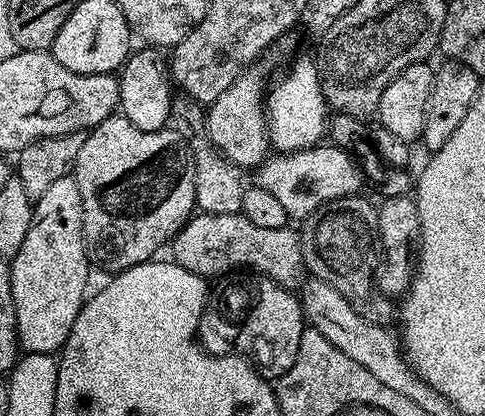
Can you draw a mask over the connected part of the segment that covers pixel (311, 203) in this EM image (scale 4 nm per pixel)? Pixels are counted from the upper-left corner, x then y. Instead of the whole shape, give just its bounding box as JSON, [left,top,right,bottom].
[256,145,364,221]

